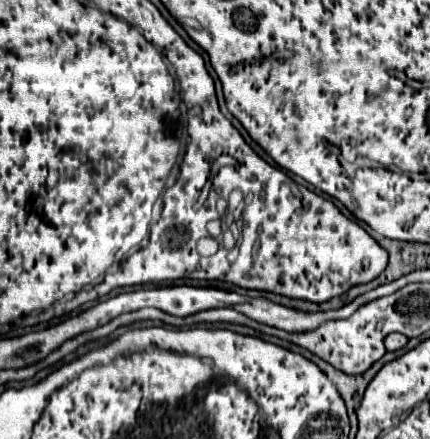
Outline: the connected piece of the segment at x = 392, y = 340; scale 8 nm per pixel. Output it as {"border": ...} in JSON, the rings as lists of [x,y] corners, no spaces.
{"border":[[[388,334],[384,344],[386,344],[388,352],[396,352],[396,350],[400,350],[400,348],[404,348],[408,344],[408,338],[404,334]]]}

